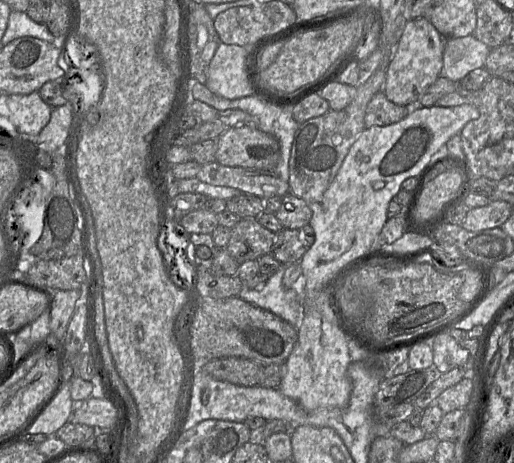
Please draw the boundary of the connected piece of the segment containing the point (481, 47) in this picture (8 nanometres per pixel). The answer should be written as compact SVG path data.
M473 34L446 39L440 75L459 82L469 72L484 67L491 50Z

